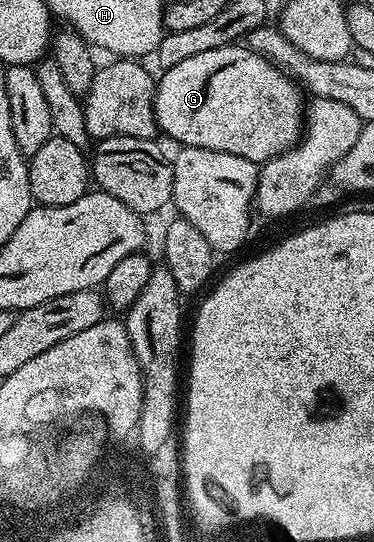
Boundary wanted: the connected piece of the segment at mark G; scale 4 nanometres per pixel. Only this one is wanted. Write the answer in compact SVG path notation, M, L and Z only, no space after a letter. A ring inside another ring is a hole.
M244 44L190 56L190 60L182 60L182 64L174 64L174 68L163 71L156 84L154 112L159 133L180 142L176 144L181 147L230 152L232 156L242 156L257 164L291 150L300 141L306 126L306 98L296 79Z

